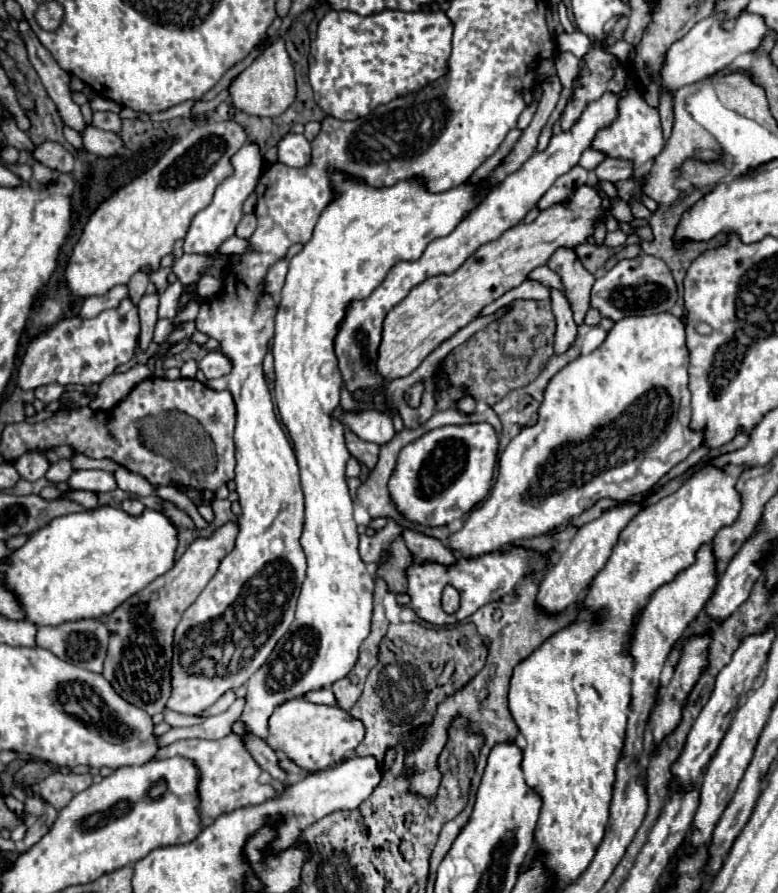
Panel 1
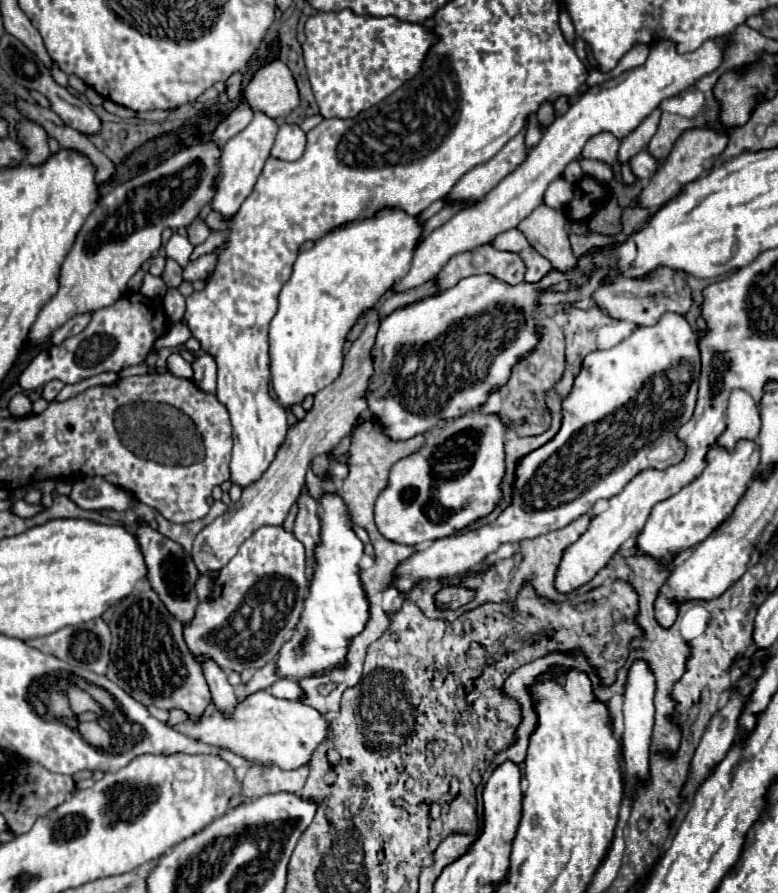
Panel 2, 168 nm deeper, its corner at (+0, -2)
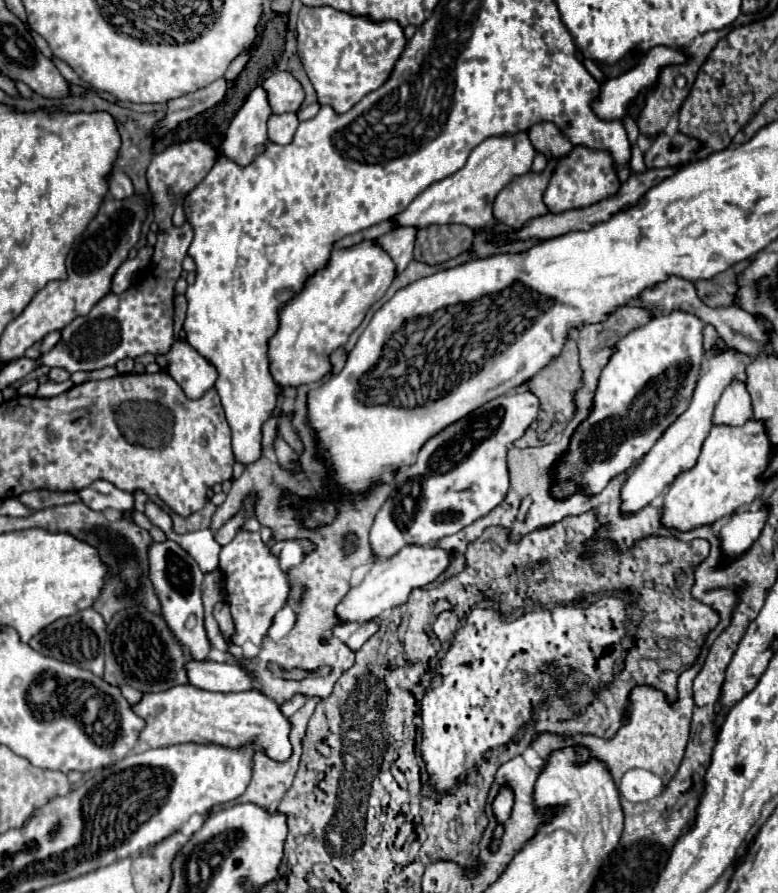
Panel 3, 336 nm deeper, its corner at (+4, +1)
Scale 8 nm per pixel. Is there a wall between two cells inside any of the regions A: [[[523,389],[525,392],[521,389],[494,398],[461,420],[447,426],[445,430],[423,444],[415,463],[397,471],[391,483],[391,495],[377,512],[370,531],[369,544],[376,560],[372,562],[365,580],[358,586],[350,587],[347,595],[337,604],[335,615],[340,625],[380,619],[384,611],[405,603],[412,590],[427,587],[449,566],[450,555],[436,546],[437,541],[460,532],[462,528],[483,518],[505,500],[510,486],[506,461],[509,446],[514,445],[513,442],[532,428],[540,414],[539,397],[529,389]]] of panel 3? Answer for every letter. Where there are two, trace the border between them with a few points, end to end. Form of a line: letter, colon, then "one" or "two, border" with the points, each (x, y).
A: two, border (435, 543), (407, 545), (393, 555), (376, 559)

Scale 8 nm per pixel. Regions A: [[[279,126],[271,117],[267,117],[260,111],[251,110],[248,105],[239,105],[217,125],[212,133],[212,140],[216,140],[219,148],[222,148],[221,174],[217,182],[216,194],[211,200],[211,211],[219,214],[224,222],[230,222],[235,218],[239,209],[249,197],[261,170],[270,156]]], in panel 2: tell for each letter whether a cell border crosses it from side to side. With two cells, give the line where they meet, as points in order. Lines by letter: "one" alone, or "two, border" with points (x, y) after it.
A: two, border (254, 111), (250, 121), (229, 138), (222, 147)

